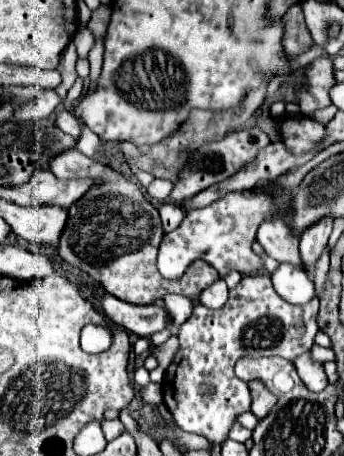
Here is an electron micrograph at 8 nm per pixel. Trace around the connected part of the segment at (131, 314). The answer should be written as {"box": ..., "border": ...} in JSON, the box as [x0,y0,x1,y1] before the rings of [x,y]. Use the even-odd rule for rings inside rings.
{"box":[102,294,166,338],"border":[[[106,294],[106,296],[102,296],[102,310],[114,324],[118,324],[142,338],[148,338],[150,334],[154,334],[166,326],[166,312],[160,306],[154,306],[152,316],[146,316],[146,306],[128,304],[128,302],[122,302],[122,300]]]}

